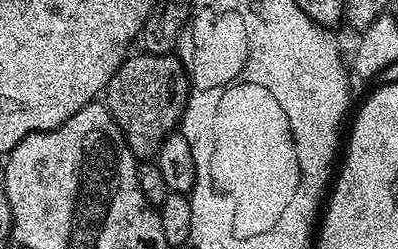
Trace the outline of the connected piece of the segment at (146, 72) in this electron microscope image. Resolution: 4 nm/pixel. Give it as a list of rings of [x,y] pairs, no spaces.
[[[177,53],[136,54],[127,57],[116,76],[112,76],[104,91],[104,105],[125,134],[135,158],[146,160],[157,155],[160,143],[175,133],[181,123],[190,95],[190,76],[183,59],[181,62],[177,58]]]

